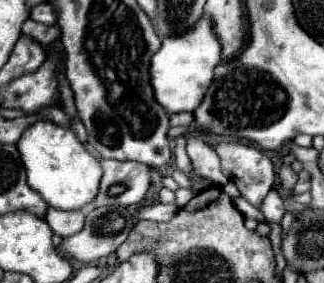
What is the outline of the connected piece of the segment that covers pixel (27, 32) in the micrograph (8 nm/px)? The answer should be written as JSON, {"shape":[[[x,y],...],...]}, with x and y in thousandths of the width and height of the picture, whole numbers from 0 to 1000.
{"shape":[[[86,64],[86,71],[68,85],[68,120],[74,120],[74,127],[93,127],[99,141],[123,148],[130,163],[148,163],[154,148],[167,148],[167,141],[185,127],[185,106],[179,106],[179,92],[117,85],[117,78],[105,78],[105,71]]]}

